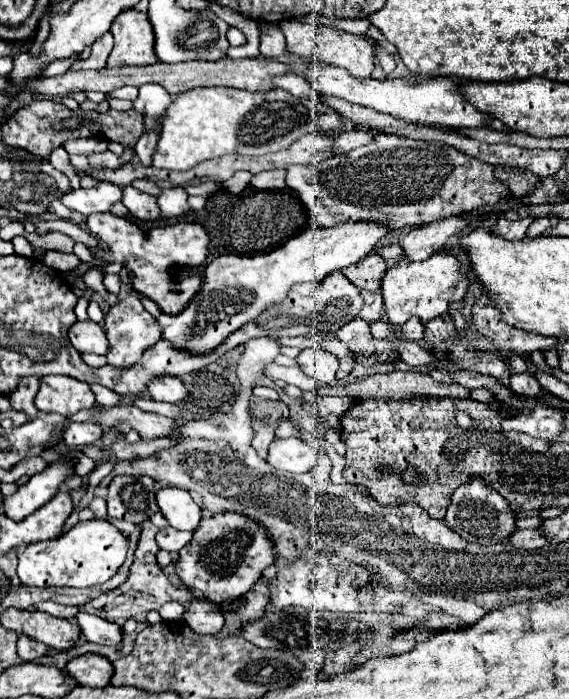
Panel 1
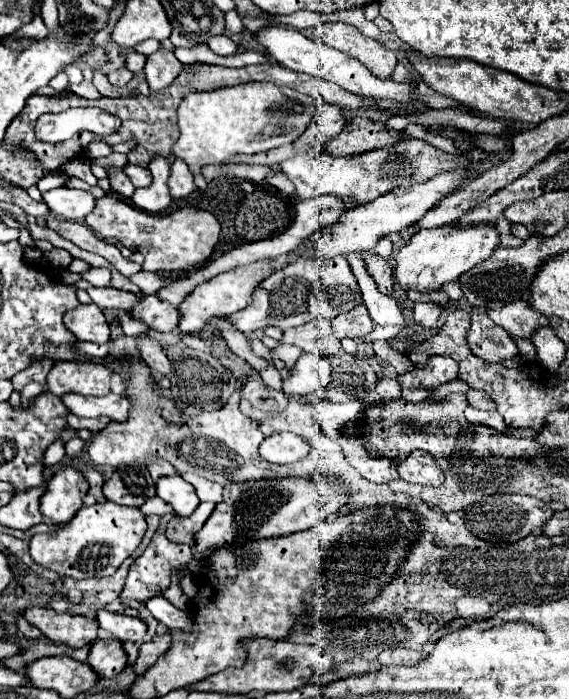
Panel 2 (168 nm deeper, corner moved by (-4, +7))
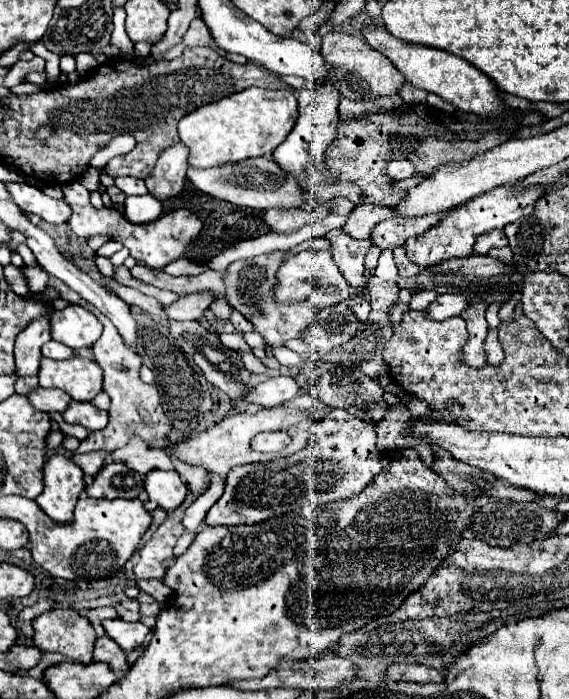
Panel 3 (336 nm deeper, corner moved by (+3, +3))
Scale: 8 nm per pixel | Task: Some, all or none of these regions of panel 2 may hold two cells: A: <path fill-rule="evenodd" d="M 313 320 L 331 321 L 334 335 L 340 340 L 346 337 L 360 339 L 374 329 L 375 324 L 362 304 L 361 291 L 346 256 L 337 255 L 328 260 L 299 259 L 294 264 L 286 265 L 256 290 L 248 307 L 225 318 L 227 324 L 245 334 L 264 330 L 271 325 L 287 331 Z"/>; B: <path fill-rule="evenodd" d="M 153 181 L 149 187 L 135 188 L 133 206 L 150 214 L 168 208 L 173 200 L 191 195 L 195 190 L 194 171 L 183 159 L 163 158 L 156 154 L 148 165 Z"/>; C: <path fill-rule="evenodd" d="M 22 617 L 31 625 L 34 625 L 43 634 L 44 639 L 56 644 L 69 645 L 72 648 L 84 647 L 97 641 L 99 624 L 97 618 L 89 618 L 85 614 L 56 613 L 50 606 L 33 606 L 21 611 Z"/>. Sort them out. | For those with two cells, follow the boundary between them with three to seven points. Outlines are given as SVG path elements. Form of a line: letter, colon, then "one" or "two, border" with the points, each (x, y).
A: two, border (361, 304), (357, 304), (347, 312), (341, 312), (330, 320)
B: two, border (170, 159), (167, 187), (173, 199)
C: one

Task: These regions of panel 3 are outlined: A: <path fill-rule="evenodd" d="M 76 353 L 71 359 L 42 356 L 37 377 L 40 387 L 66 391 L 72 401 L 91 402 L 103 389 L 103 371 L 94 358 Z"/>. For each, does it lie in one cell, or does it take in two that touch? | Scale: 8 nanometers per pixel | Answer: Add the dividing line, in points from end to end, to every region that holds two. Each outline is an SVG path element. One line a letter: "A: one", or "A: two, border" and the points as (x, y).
A: one

